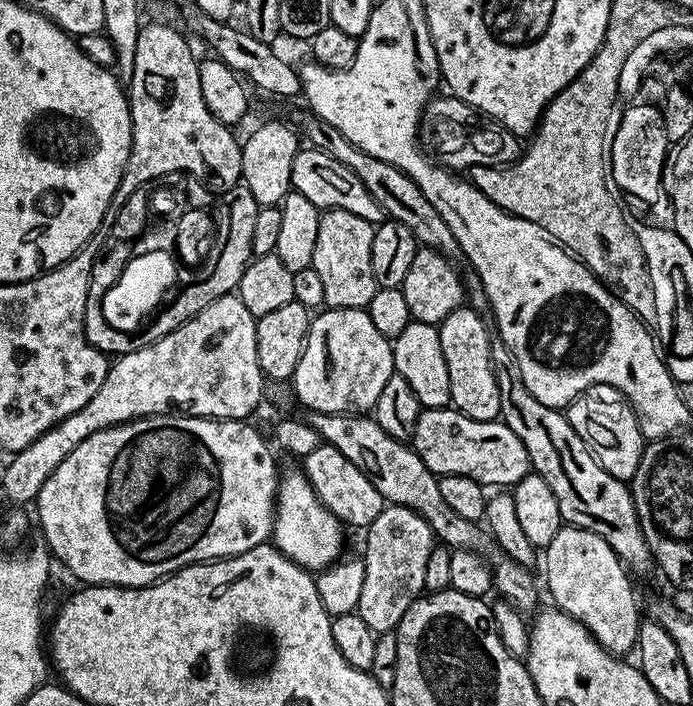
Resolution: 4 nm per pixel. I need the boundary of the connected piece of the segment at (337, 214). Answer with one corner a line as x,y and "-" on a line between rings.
327,209
318,222
318,242
314,242
314,258
312,268
318,275
325,290
325,305
328,308
363,308
367,309
370,298
374,298
378,287
374,278
374,266
370,266
370,246
374,246
375,227
366,218
358,218
358,214
350,214
350,210

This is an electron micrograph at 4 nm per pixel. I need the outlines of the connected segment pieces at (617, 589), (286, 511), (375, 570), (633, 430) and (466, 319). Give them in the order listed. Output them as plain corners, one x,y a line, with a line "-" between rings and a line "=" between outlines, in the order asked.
561,526
543,549
542,564
543,560
548,592
555,607
586,626
588,633
607,652
628,654
624,652
636,648
636,635
642,619
642,613
636,609
636,592
628,581
625,565
620,563
605,540
585,528
=
303,471
288,472
285,476
283,473
279,477
276,520
272,524
271,539
282,555
293,560
299,568
307,568
309,572
319,574
341,559
339,556
344,548
344,532
345,525
316,497
316,491
=
388,504
382,514
374,518
365,536
368,537
364,540
362,553
362,594
358,598
356,612
372,632
395,632
402,622
402,614
406,614
406,610
410,610
410,606
425,591
426,562
430,562
430,554
437,547
436,533
426,518
414,510
=
609,384
590,386
580,396
575,396
566,409
570,426
586,442
586,446
598,463
614,478
628,482
638,470
638,462
644,453
645,439
640,435
640,427
632,407
623,394
=
461,306
438,325
442,342
442,358
446,358
446,370
450,374
451,407
475,420
495,420
500,414
498,382
494,378
490,346
493,337
488,336
489,325
473,308

